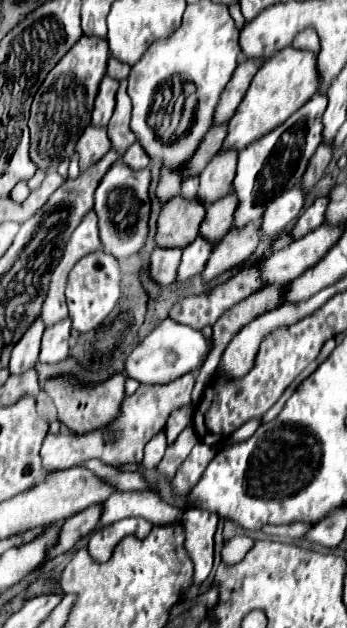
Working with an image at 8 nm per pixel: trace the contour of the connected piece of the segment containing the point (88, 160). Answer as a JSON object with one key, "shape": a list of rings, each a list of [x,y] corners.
{"shape":[[[89,124],[75,146],[75,152],[79,154],[81,172],[93,166],[95,162],[99,162],[109,152],[109,148],[111,148],[111,142],[107,138],[107,130],[101,126]]]}

